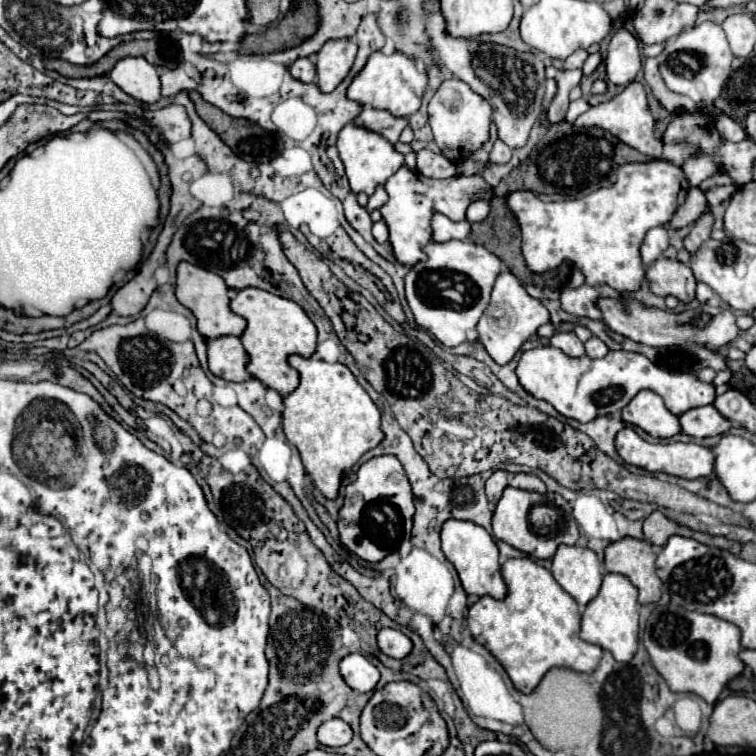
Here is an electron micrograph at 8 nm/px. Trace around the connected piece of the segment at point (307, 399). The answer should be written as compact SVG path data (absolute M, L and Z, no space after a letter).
M293 355L289 357L289 365L301 373L301 383L283 399L285 437L299 449L313 485L327 499L337 499L341 481L351 473L353 465L365 451L377 447L385 439L379 409L343 363L327 363L321 359Z

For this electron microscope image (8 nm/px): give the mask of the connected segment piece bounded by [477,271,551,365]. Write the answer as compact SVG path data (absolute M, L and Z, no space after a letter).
M503 271L495 281L491 303L487 305L483 317L477 325L477 333L479 333L479 341L485 345L487 353L499 365L507 365L515 357L515 353L521 349L521 345L531 335L535 335L541 325L545 325L549 321L551 321L551 317L549 317L547 307L539 299L531 297L513 273Z

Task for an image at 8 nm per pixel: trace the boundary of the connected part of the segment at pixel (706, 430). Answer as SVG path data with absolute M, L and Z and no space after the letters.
M703 405L695 407L679 417L681 421L681 431L691 437L713 437L713 435L723 435L727 433L733 423L725 419L713 405Z

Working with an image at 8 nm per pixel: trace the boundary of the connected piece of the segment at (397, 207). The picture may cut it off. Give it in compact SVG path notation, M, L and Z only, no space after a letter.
M405 165L385 183L385 191L389 193L389 201L381 207L381 213L389 227L389 241L397 261L409 267L413 267L417 261L425 261L423 247L431 243L431 217L435 213L443 213L451 221L463 221L465 211L475 195L487 191L487 199L493 197L493 189L481 177L457 175L451 179L429 179L417 171L407 169Z

